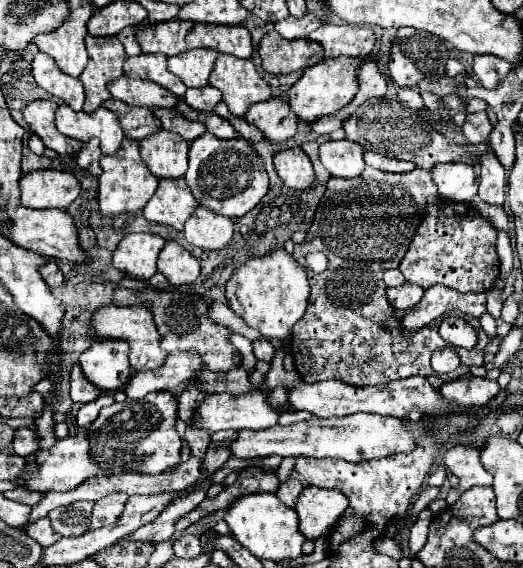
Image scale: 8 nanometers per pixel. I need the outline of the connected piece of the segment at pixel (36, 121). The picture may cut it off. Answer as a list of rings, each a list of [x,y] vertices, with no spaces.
[[[34,100],[24,108],[24,120],[34,134],[38,134],[46,148],[58,152],[60,156],[74,156],[82,150],[82,142],[58,134],[54,126],[54,114],[58,104],[52,100]]]

